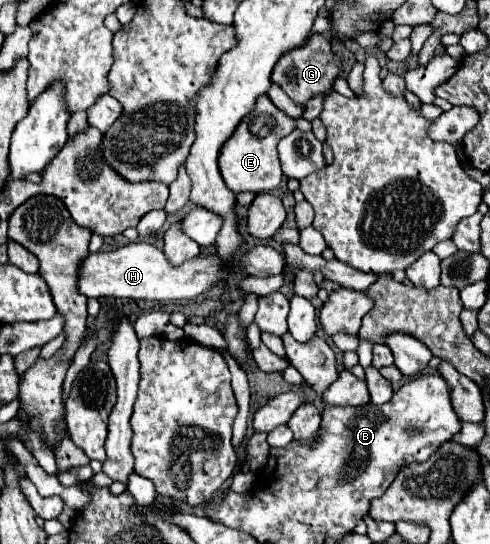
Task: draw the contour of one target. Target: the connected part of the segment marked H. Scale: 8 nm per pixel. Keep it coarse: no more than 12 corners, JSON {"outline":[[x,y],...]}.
{"outline":[[134,241],[88,253],[92,299],[194,299],[228,279],[216,253],[170,265]]}

